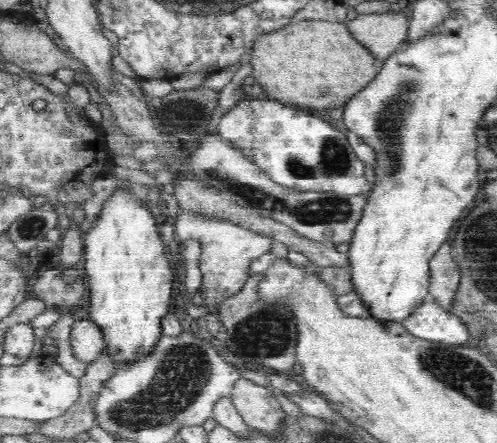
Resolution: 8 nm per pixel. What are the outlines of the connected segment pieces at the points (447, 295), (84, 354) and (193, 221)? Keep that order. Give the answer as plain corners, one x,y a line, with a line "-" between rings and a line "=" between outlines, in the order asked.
444,243
429,260
429,292
435,301
449,309
460,286
460,271
452,256
451,244
=
88,319
75,321
72,325
70,344
75,357
84,363
95,362
105,348
103,334
=
181,207
178,210
177,217
169,219
169,222
173,225
179,244
186,240
200,242
201,255
199,256
198,266
202,272
202,281
199,295
203,306
208,305
210,310
214,305
242,290
244,284
251,277
248,273
250,262
254,258
259,259
260,256
263,256
272,248
273,238
269,236
246,230
227,220
207,218
207,216
184,210

